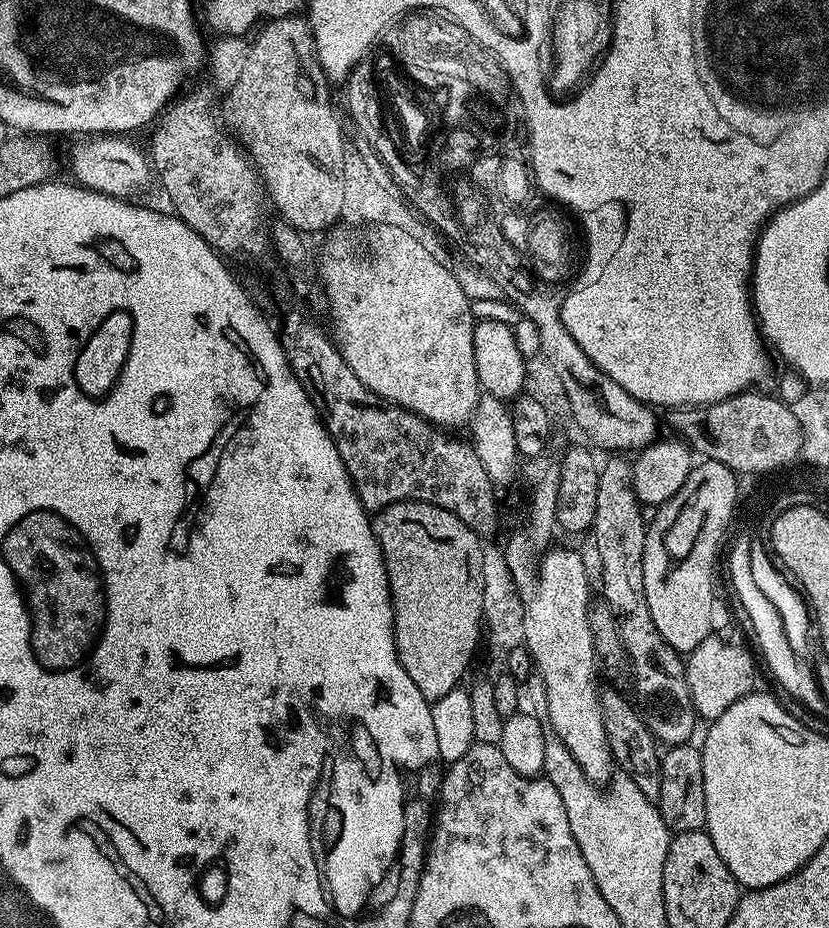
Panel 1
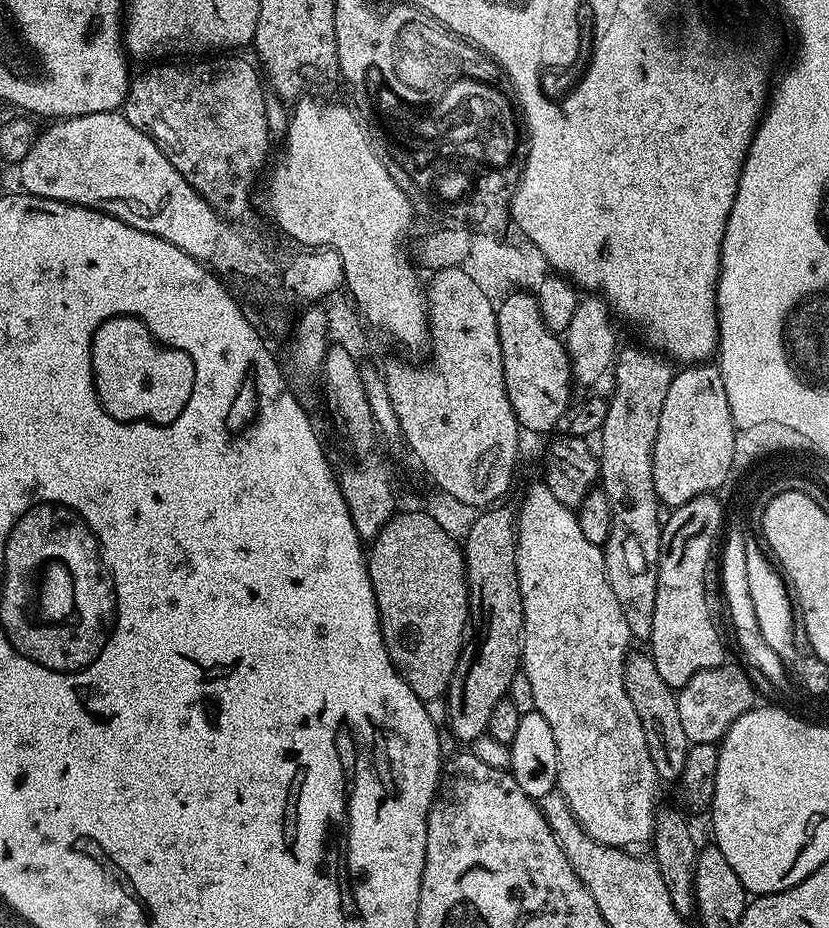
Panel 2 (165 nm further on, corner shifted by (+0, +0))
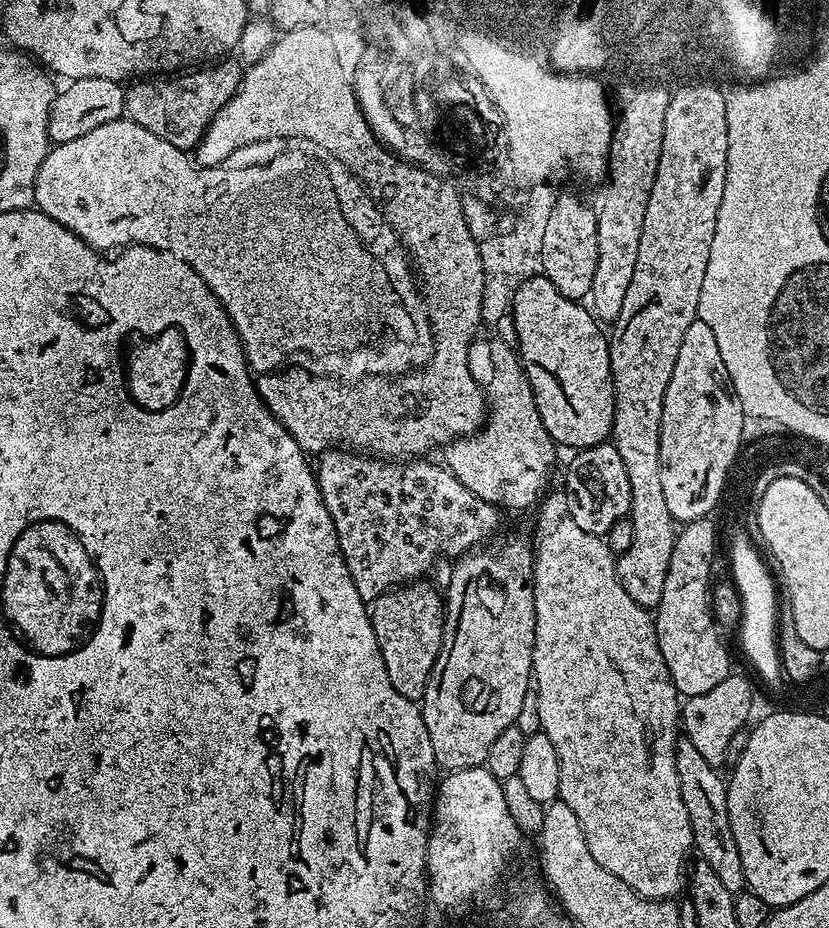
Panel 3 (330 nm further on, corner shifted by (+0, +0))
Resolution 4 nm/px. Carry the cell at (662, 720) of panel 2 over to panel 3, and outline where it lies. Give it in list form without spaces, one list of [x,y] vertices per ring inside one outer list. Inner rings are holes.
[[[687,738],[677,739],[674,766],[678,770],[678,790],[682,792],[682,803],[686,806],[686,814],[690,816],[692,831],[692,847],[695,855],[734,894],[745,891],[742,858],[738,855],[738,846],[734,843],[734,830],[730,830],[730,818],[726,810],[728,786],[725,777],[719,776],[717,765],[706,762],[698,750],[694,750],[694,742]]]

